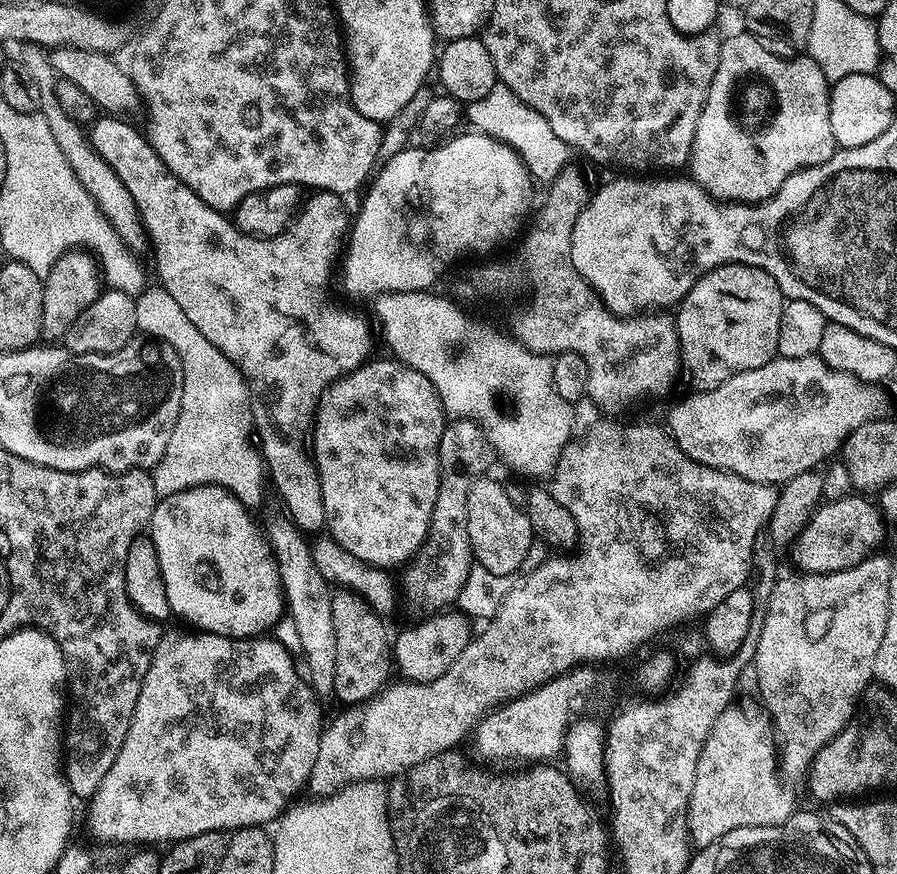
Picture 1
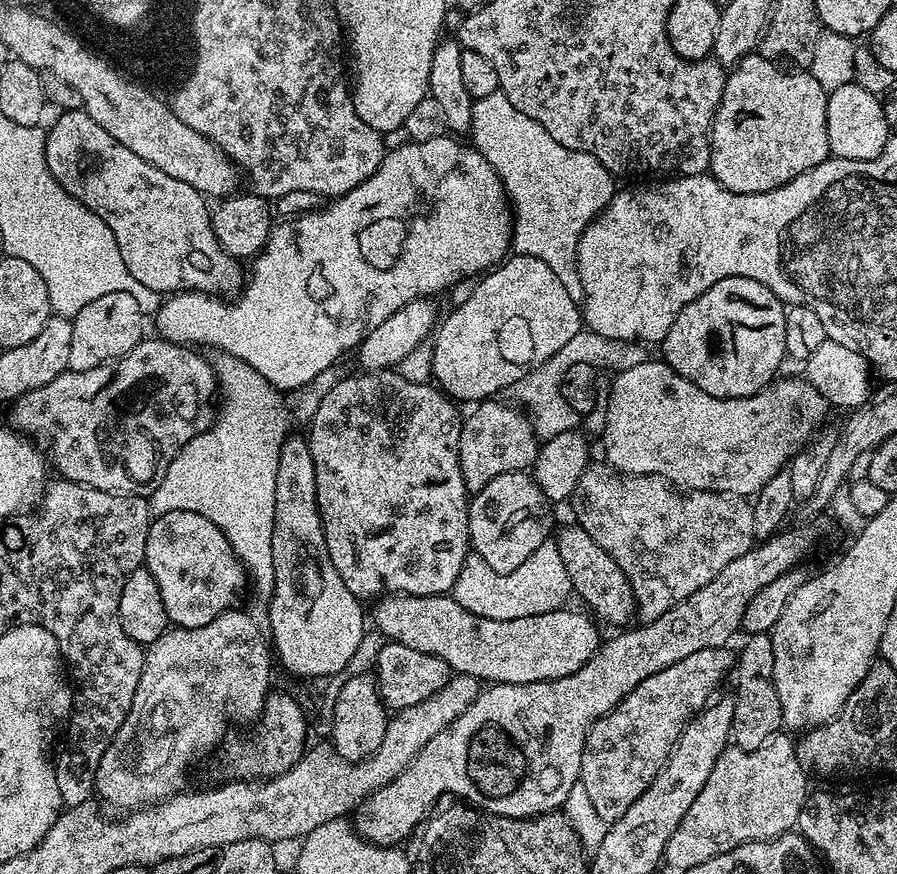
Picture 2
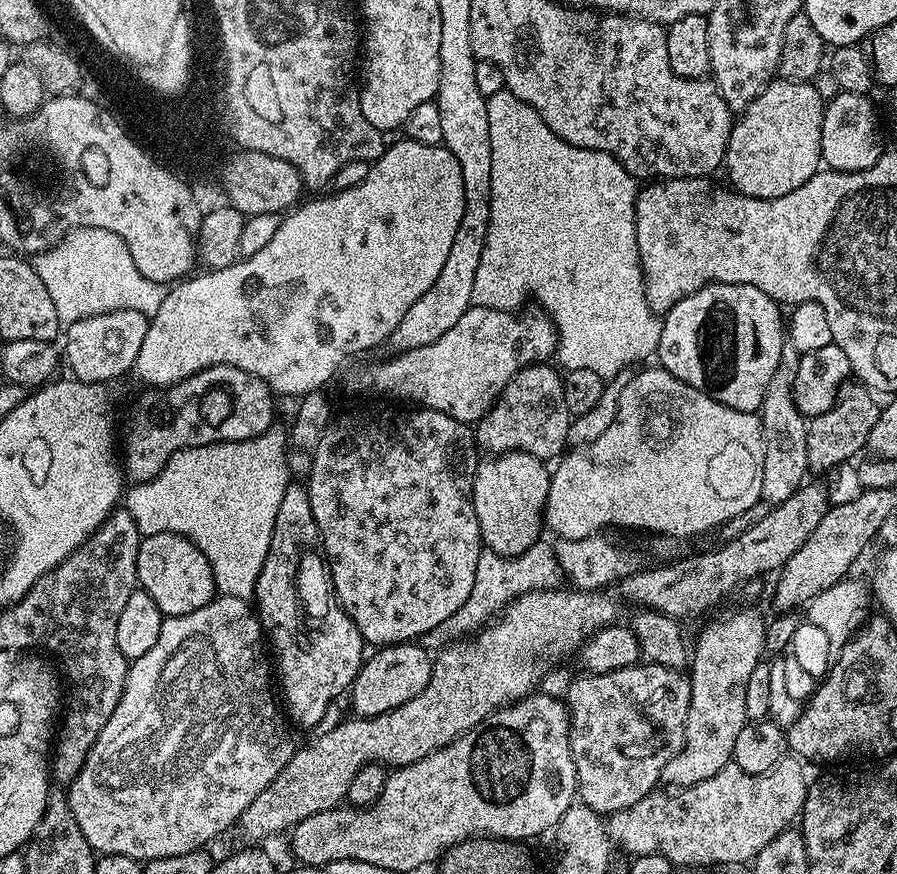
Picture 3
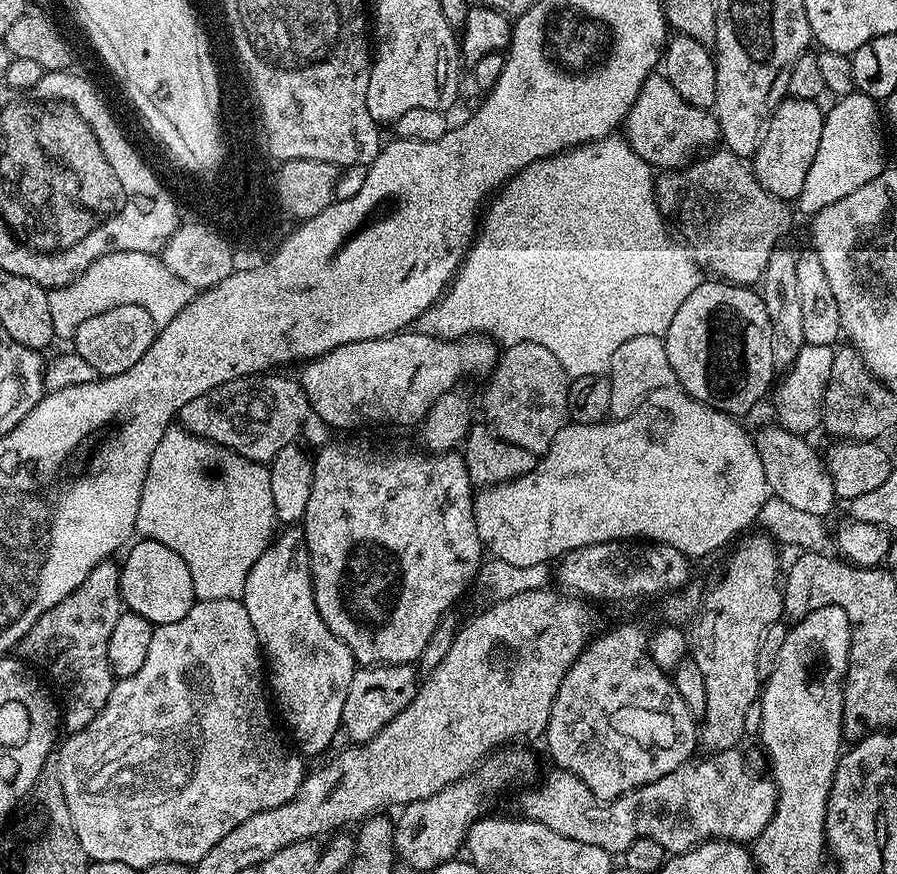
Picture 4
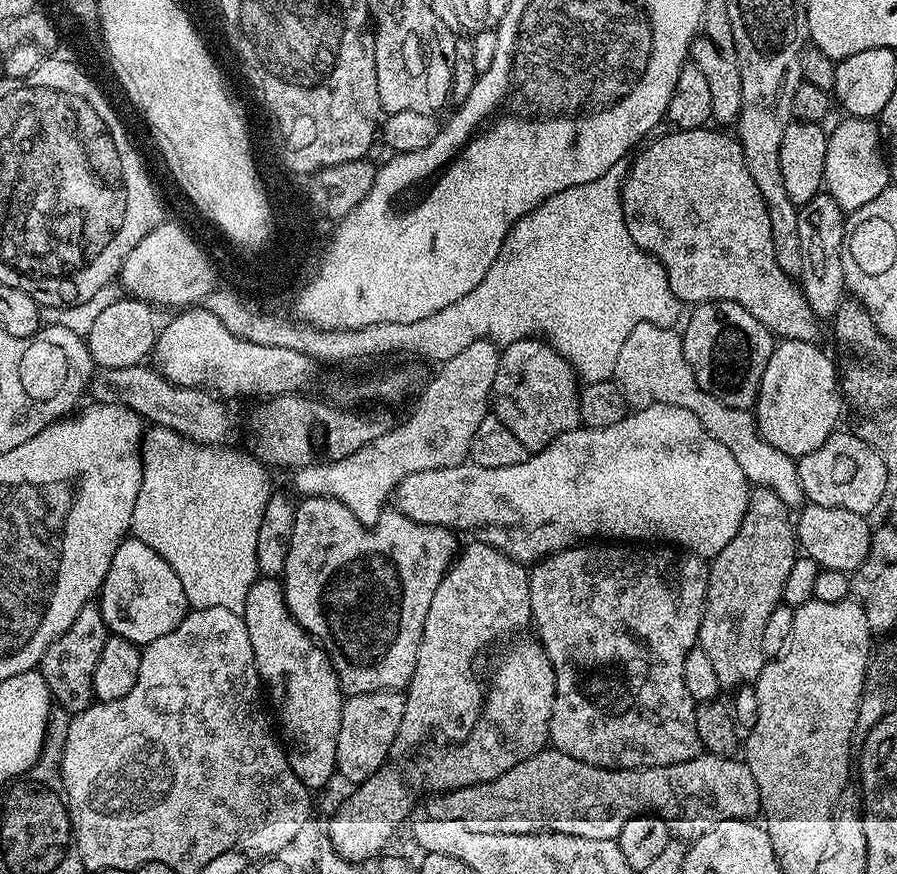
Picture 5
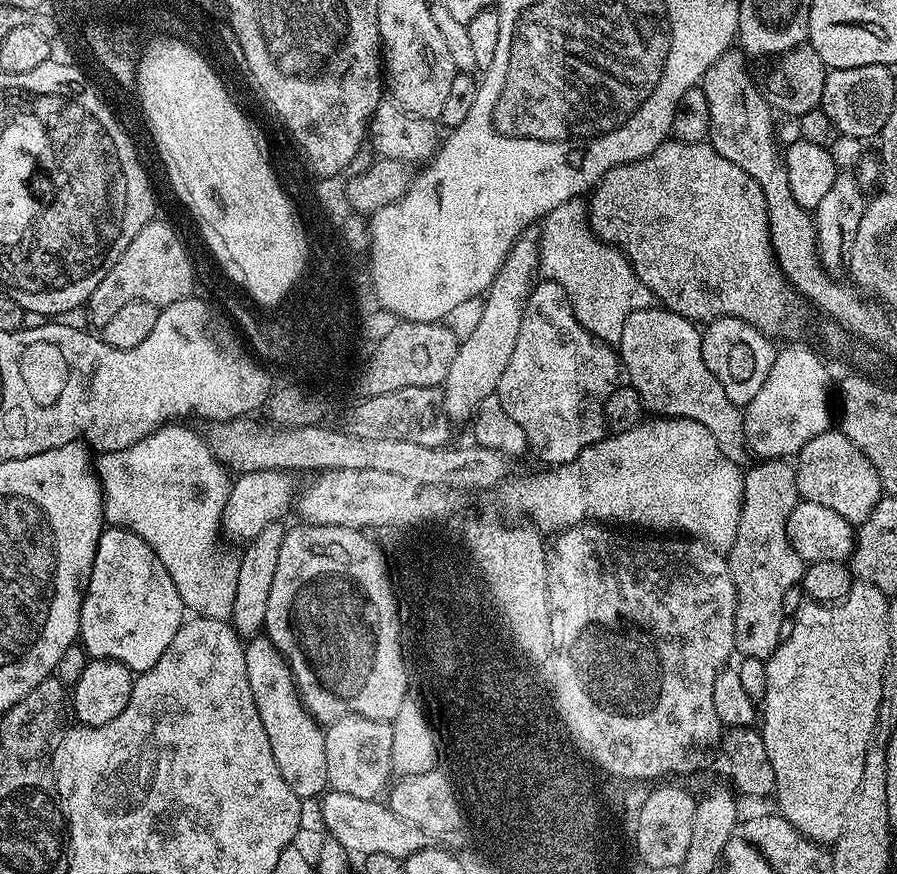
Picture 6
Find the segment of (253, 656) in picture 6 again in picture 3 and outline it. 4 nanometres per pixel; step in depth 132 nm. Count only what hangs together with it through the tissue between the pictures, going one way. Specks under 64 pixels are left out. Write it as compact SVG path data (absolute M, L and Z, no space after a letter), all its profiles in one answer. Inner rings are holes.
M289 483L288 489L282 494L282 502L278 505L278 518L274 518L270 550L258 574L254 604L258 609L261 625L270 637L275 667L276 664L280 667L278 688L279 691L280 688L284 691L283 703L290 720L292 715L291 723L301 724L304 728L319 729L319 724L328 712L328 703L335 696L340 696L343 692L345 695L351 689L354 678L366 659L366 645L358 626L354 626L354 622L341 608L335 592L332 591L332 578L328 574L326 557L321 548L320 531L310 510L308 489L303 483Z

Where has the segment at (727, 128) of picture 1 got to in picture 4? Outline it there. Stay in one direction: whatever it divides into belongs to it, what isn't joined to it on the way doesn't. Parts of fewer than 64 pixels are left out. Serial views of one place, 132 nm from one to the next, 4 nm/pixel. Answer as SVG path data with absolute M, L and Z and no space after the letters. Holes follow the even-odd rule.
M785 98L772 113L756 147L756 155L751 157L750 167L756 181L779 200L792 202L799 198L806 174L814 162L814 154L818 154L823 125L824 115L818 110L815 100Z

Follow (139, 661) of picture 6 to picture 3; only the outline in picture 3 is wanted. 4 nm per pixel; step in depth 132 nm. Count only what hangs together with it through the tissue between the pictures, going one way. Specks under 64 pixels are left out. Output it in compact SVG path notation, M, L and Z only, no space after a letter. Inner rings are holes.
M173 532L150 534L141 539L136 563L136 582L143 591L158 602L165 616L190 614L206 606L217 595L216 582L210 562L194 542Z

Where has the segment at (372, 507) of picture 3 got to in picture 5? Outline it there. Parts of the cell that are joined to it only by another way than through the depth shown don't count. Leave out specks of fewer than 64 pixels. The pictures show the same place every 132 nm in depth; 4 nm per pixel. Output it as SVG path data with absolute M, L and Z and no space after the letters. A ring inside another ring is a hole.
M305 496L297 503L294 530L290 534L290 546L282 573L284 601L293 618L311 634L312 639L328 655L336 670L341 692L348 696L357 696L363 692L399 692L407 689L410 678L414 674L414 666L418 662L418 646L422 642L422 630L426 626L426 610L430 610L430 602L434 599L434 590L438 590L438 582L442 582L442 578L448 573L448 567L458 555L456 539L458 539L457 533L451 528L412 521L397 510L381 512L378 522L369 526L358 522L356 515L333 496Z

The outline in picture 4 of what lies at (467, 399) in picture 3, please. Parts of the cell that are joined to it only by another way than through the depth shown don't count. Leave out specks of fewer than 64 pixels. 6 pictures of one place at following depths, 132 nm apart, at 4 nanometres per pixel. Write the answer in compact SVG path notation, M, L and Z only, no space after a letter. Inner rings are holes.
M419 330L396 332L377 340L346 342L317 360L307 361L299 369L298 379L304 387L312 411L322 418L329 429L360 428L363 424L419 425L434 404L457 387L463 376L487 377L496 367L498 345L495 340L481 336L463 336L461 340L439 340Z

